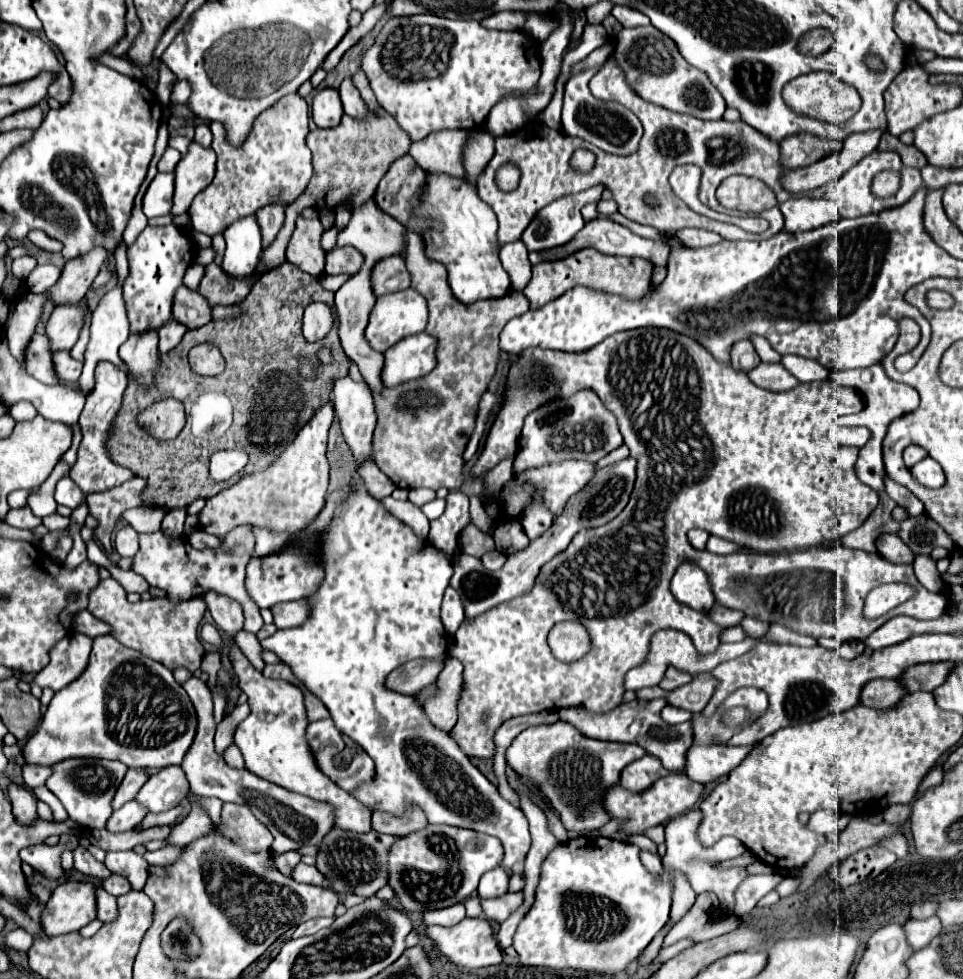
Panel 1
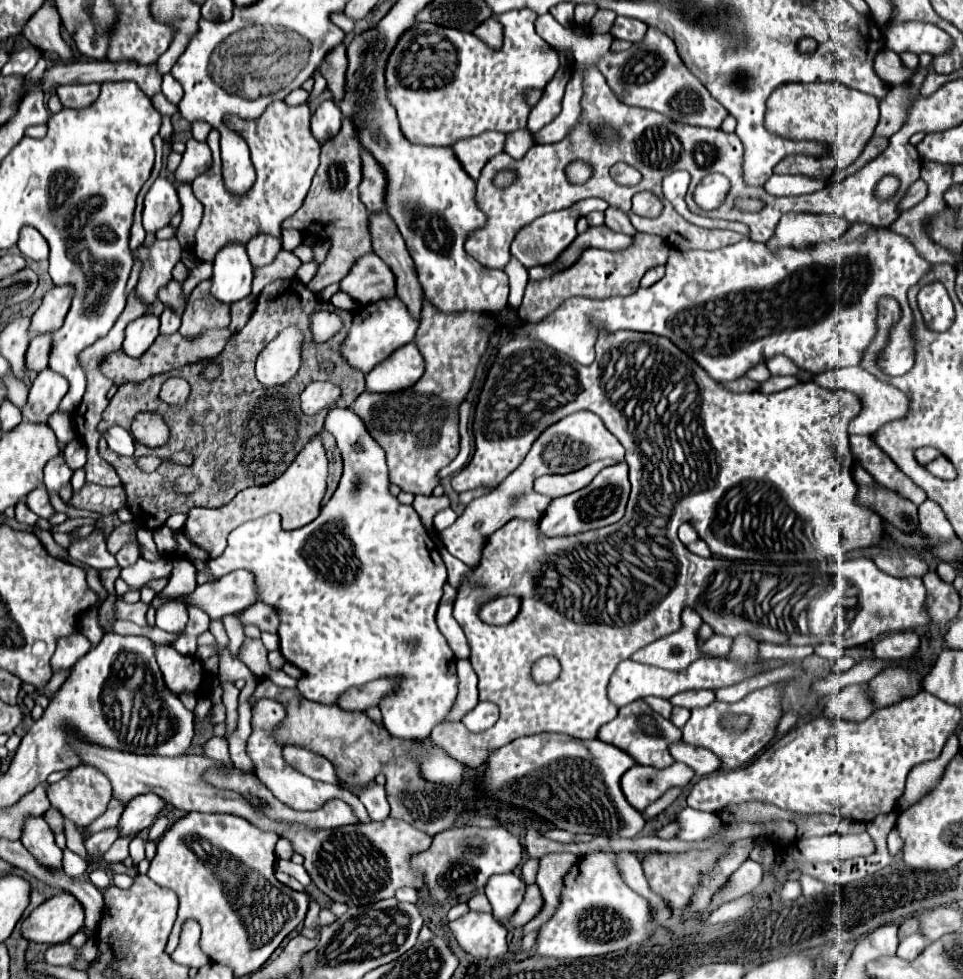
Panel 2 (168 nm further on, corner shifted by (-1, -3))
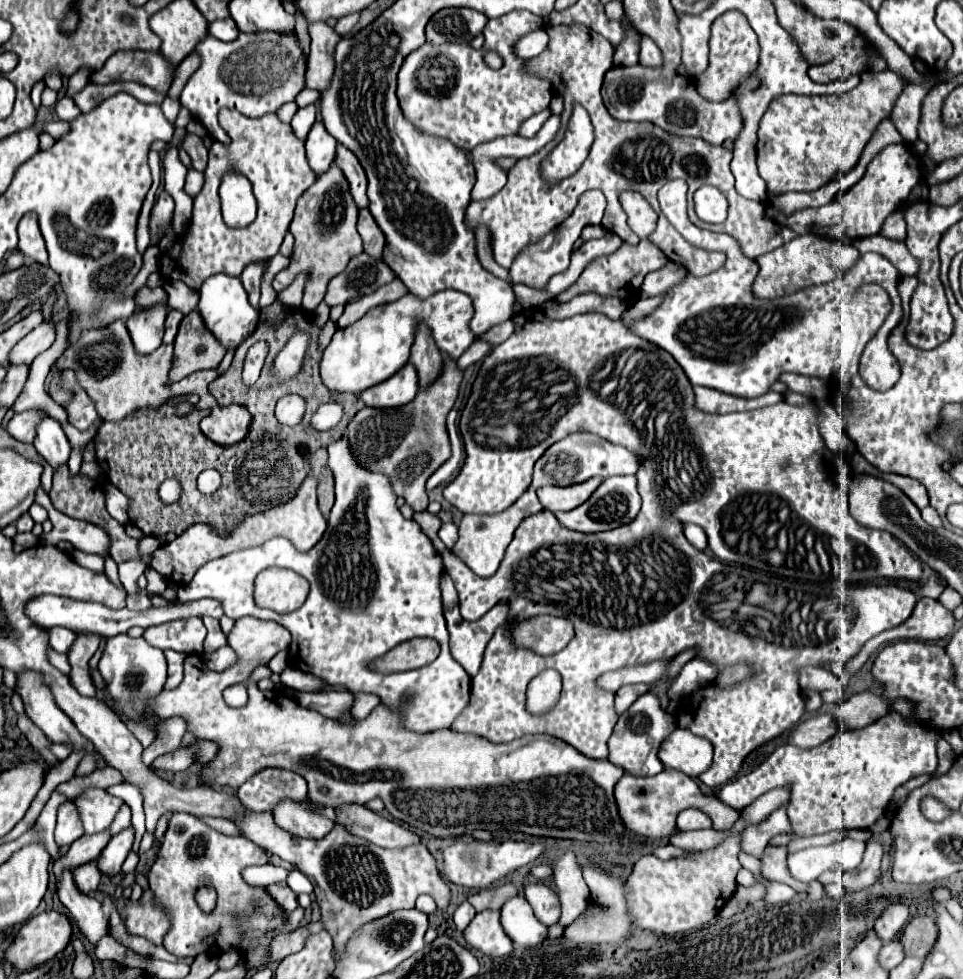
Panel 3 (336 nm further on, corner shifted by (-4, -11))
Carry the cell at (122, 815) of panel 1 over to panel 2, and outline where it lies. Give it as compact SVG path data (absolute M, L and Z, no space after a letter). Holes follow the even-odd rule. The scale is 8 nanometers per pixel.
M119 827L115 829L103 829L101 833L93 833L91 837L85 839L87 853L91 861L99 861L99 857L113 845L113 841L119 837Z

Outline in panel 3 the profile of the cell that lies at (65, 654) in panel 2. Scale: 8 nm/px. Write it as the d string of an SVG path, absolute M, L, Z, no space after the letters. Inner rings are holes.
M64 627L48 629L48 637L50 637L50 645L58 653L66 653L70 649L70 645L74 643L74 639L76 639L76 635L70 629L64 629Z

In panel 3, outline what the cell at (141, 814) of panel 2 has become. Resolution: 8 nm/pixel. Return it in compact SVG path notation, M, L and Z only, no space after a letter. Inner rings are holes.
M132 827L110 839L110 843L104 849L104 853L100 853L100 857L96 861L100 865L100 869L102 869L102 875L112 877L112 875L120 873L122 863L124 863L126 855L132 849L132 843L134 843L134 829Z

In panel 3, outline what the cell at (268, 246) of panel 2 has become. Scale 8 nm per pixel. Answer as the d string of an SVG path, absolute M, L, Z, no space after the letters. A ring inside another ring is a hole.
M254 263L254 265L248 265L240 275L240 281L248 293L248 301L256 311L260 311L258 299L260 299L260 279L262 279L264 267L266 263Z

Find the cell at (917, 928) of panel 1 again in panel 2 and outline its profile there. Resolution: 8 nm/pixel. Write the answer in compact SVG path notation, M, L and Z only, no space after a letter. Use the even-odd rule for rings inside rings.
M913 933L913 935L905 937L905 939L901 939L899 949L897 949L897 957L905 959L905 961L911 961L911 959L915 959L925 947L927 947L925 937L921 937L921 933Z

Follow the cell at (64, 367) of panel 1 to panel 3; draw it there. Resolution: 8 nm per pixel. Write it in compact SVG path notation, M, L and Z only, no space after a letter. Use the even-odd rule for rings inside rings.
M32 409L32 411L24 411L20 415L14 415L6 427L8 435L22 441L22 443L32 443L36 437L36 425L40 423L42 411L40 409Z

